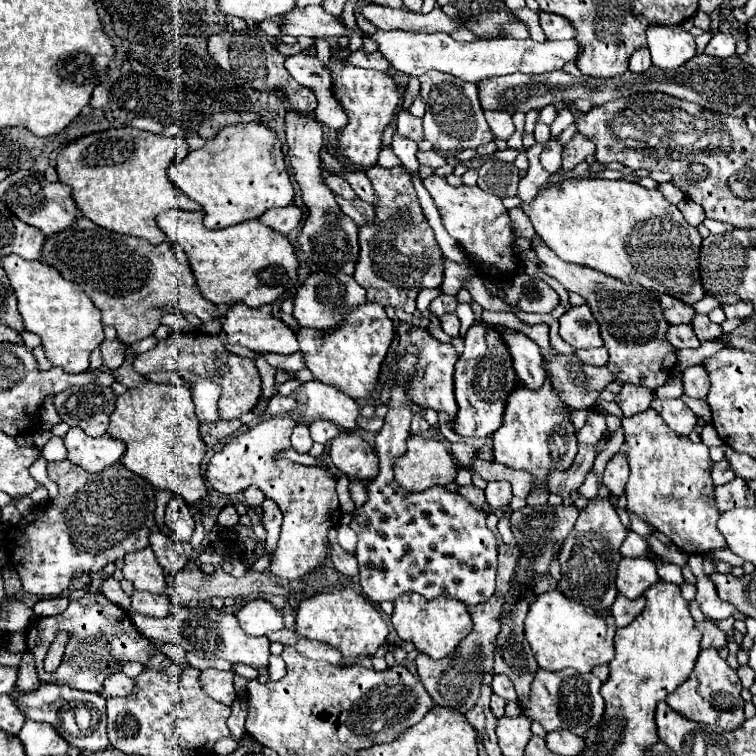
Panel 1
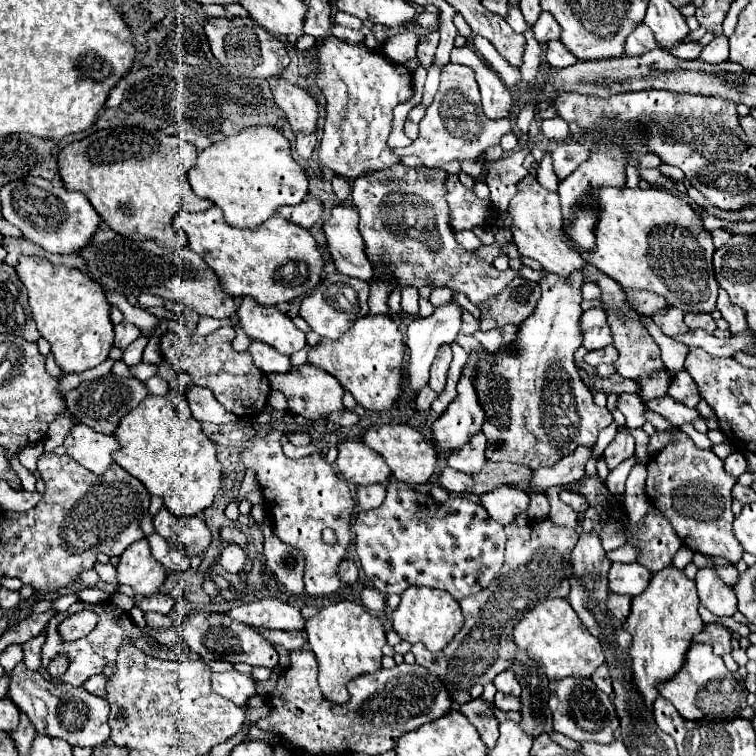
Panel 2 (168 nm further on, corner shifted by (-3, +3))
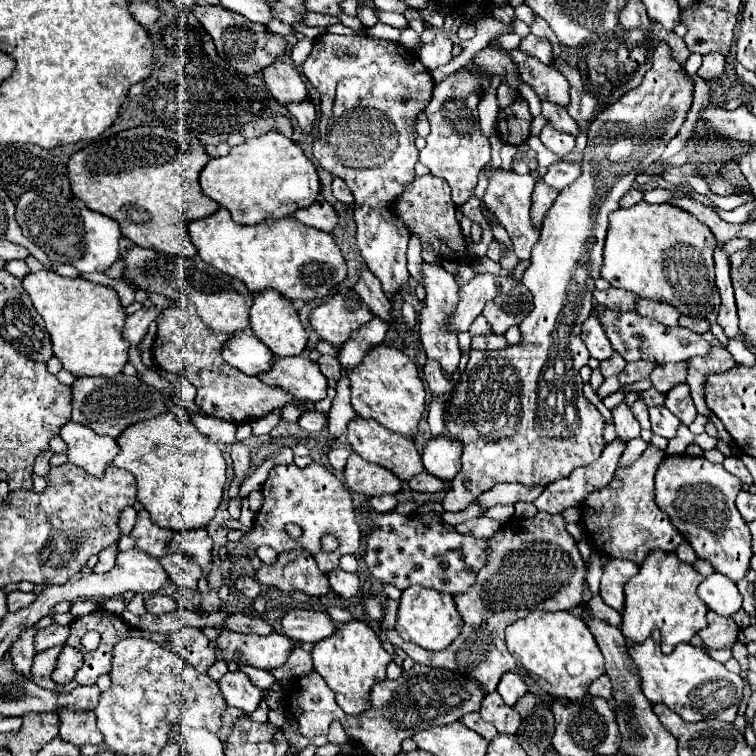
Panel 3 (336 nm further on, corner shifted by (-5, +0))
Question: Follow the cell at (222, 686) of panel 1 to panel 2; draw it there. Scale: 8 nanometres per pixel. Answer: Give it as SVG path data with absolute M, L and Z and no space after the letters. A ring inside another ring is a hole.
M235 669L227 673L213 673L211 675L213 691L229 701L233 701L239 707L245 707L247 699L255 695L255 681Z

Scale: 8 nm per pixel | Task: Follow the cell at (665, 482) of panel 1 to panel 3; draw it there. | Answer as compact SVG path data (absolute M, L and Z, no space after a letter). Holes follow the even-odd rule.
M667 456L655 474L655 502L671 518L675 528L695 548L697 556L709 560L715 572L739 582L749 572L753 558L751 532L735 508L741 480L729 474L723 464L711 464L705 458Z

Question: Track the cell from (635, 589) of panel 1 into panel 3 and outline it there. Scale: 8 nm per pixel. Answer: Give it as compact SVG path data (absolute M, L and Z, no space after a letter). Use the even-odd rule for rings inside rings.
M609 558L607 564L603 566L599 594L605 600L605 604L615 608L619 614L623 614L623 604L625 604L623 586L629 580L629 576L635 576L637 572L639 572L639 566L629 560Z

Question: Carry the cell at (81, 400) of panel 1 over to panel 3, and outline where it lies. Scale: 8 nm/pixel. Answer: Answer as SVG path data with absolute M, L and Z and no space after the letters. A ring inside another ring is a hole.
M117 374L113 378L85 376L77 378L73 384L73 420L89 426L101 436L119 438L121 432L131 424L137 424L147 418L157 418L167 410L169 408L161 390L147 386L137 376L125 376L125 374Z

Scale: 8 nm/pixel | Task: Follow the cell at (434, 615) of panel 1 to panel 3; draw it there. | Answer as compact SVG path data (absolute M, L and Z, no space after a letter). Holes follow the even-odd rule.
M409 586L403 590L395 624L395 630L403 640L413 642L425 650L443 650L461 634L461 628L463 620L453 604L453 596L423 586Z

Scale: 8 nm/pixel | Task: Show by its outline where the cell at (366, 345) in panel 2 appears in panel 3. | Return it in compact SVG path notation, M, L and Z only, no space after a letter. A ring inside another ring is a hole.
M391 346L373 348L363 362L351 372L351 404L363 418L373 418L383 428L409 440L417 436L421 414L425 412L425 386L419 370L409 356Z

